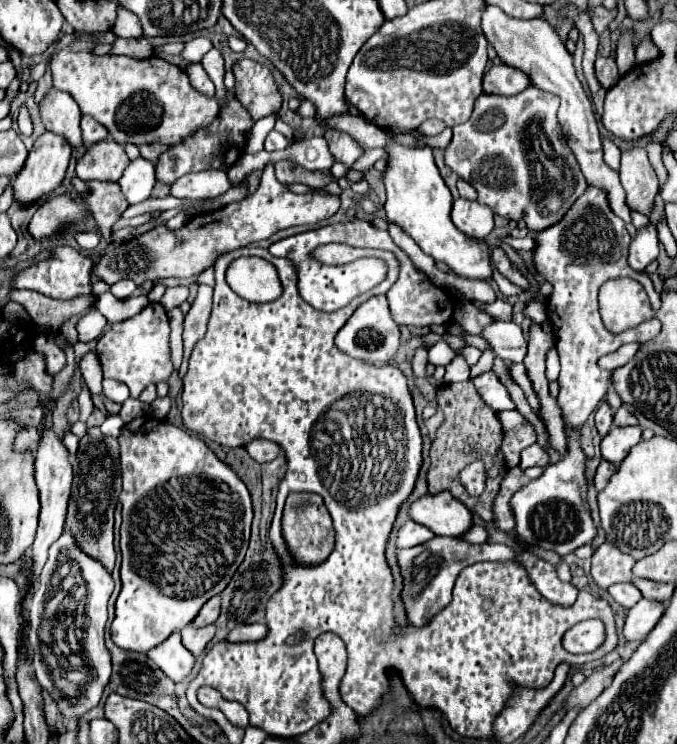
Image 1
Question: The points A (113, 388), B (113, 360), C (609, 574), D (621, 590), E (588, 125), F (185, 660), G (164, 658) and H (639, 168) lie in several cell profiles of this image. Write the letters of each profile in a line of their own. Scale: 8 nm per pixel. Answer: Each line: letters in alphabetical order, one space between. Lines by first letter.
A
B
C
D
E
F G
H

